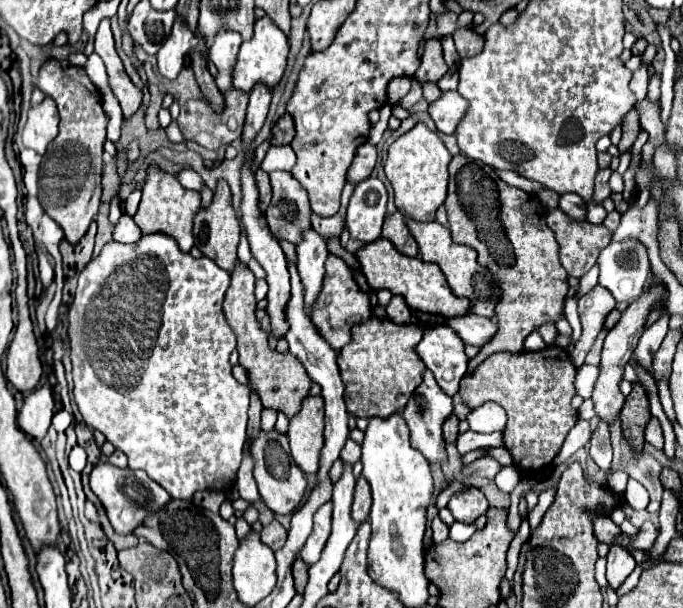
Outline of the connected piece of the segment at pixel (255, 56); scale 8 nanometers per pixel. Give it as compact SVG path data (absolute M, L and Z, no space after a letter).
M263 16L255 22L255 34L249 42L241 44L237 64L233 68L233 86L245 92L251 92L251 88L257 82L267 84L271 90L279 84L285 66L287 66L287 54L289 54L289 42L287 36L275 26L275 22L269 16Z

